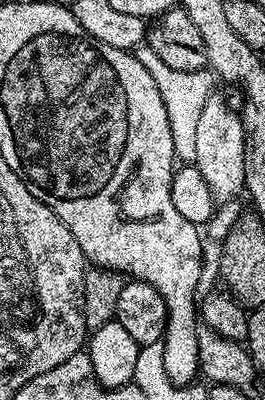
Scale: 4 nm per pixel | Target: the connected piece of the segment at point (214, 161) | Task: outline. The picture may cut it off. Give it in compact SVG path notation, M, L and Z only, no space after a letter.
M213 94L209 102L205 102L201 110L201 119L197 125L197 150L193 161L197 170L201 170L201 178L209 185L209 190L217 202L231 200L238 192L245 188L245 130L243 129L243 117L236 109L229 106L226 95Z

